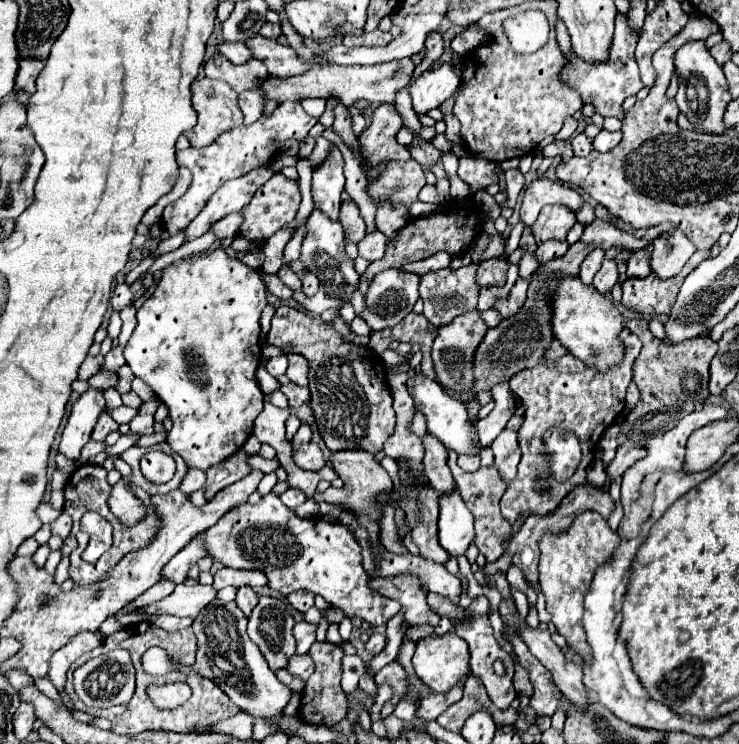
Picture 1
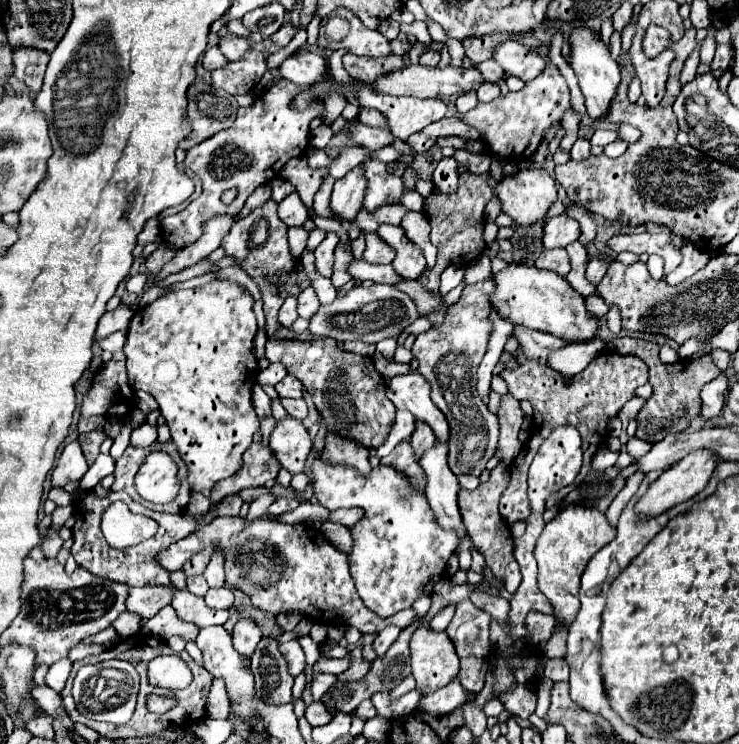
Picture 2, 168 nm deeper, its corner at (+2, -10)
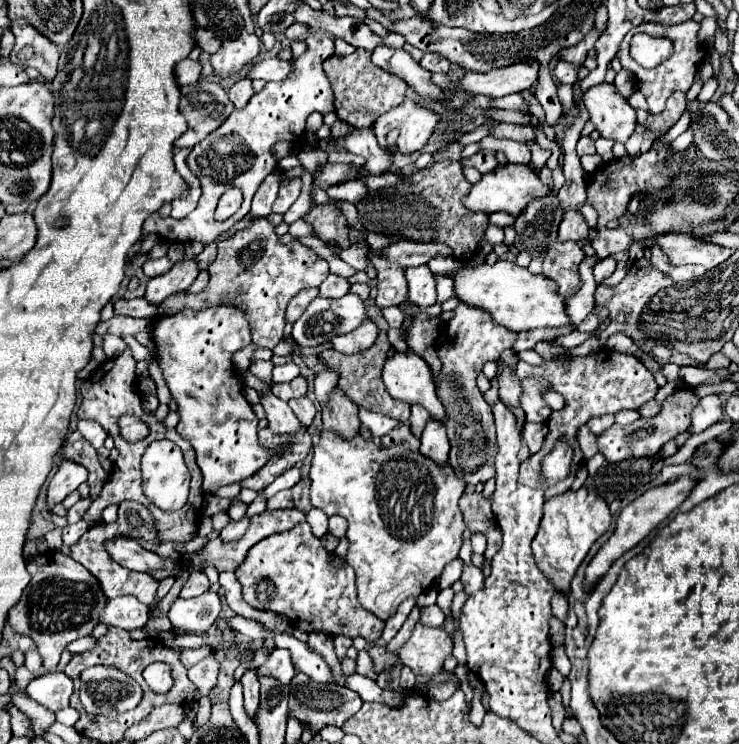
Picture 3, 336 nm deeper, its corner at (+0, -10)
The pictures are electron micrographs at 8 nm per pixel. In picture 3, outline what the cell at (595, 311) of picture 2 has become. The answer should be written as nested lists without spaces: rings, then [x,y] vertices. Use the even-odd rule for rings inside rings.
[[[592,310],[592,312],[588,314],[588,318],[584,318],[584,322],[578,324],[578,330],[580,330],[580,332],[594,332],[594,330],[600,328],[600,324],[602,324],[602,322],[600,322],[600,316]]]

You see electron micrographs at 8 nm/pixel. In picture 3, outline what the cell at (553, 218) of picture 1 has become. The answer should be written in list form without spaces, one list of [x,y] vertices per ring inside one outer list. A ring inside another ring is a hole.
[[[580,212],[564,214],[564,220],[560,222],[560,230],[558,230],[558,240],[570,238],[570,240],[578,242],[586,236],[588,236],[588,224]]]

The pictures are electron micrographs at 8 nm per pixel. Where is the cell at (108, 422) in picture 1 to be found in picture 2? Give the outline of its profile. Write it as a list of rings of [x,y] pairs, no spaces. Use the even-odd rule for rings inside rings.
[[[94,430],[94,432],[88,432],[88,434],[80,434],[78,436],[78,442],[80,442],[80,448],[86,456],[86,462],[92,466],[96,456],[100,454],[100,444],[102,440],[106,438],[106,434],[102,430]]]

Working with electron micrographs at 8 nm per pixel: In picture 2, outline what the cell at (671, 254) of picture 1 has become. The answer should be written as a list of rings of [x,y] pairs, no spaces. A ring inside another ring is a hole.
[[[690,242],[682,247],[682,256],[684,256],[682,264],[668,274],[668,282],[670,284],[679,284],[686,280],[686,278],[690,278],[692,274],[696,274],[699,270],[702,270],[708,264],[708,260],[710,260],[708,252],[700,250]]]

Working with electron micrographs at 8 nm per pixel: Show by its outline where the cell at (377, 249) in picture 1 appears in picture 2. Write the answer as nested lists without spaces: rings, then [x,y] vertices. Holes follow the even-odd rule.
[[[376,232],[366,234],[364,260],[368,264],[390,264],[394,260],[394,256],[396,256],[394,248],[390,248],[386,242],[382,242],[382,238]]]

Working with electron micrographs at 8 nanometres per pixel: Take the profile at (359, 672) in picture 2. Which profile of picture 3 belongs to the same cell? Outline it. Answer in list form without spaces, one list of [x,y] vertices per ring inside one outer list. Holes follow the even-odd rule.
[[[372,646],[368,650],[368,654],[372,658],[372,664],[374,664],[376,672],[382,672],[384,668],[388,668],[388,666],[392,666],[396,662],[396,654],[386,652],[386,648],[382,648],[382,646]]]

